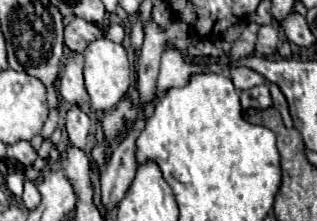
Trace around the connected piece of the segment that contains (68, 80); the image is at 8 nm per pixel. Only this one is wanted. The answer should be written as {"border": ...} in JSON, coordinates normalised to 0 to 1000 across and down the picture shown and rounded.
{"border":[[[233,253],[208,262],[196,335],[189,335],[183,407],[215,471],[265,480],[265,462],[278,452],[271,398],[265,398],[265,353],[259,353],[259,281],[246,281],[246,262],[233,262]]]}

